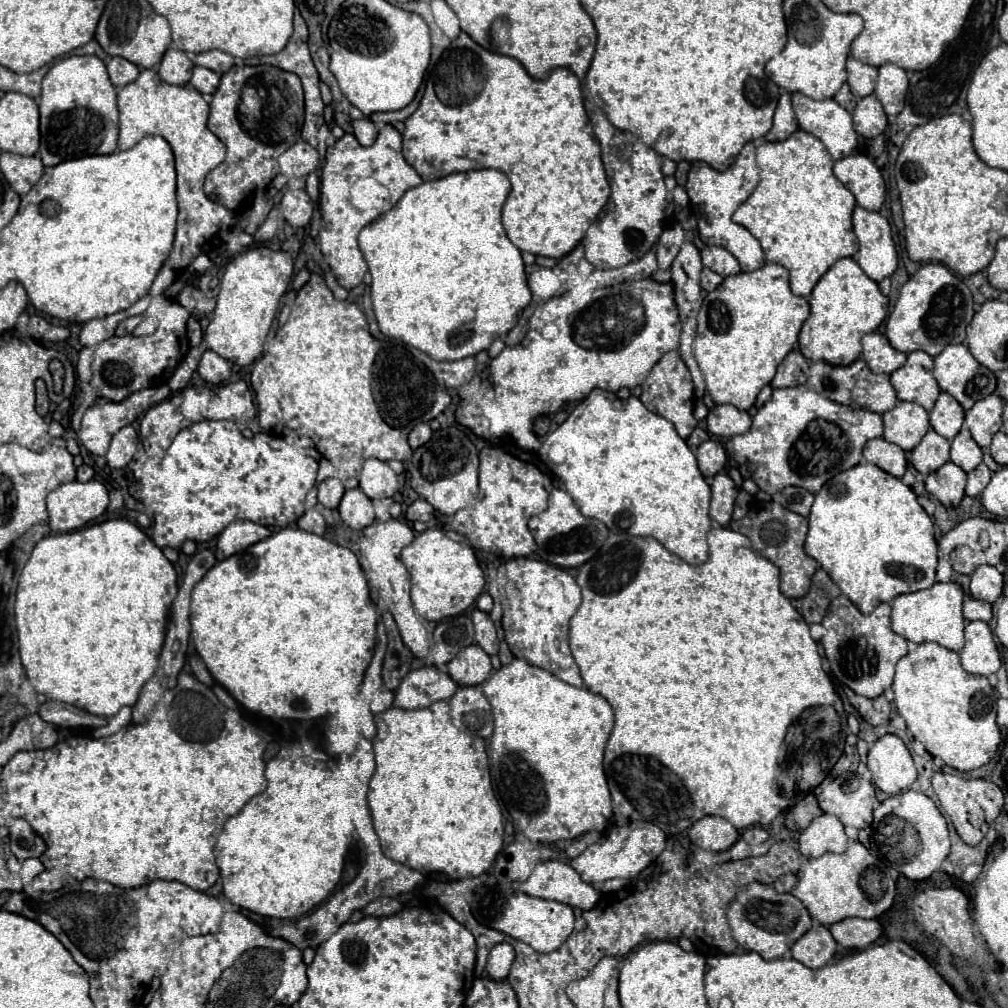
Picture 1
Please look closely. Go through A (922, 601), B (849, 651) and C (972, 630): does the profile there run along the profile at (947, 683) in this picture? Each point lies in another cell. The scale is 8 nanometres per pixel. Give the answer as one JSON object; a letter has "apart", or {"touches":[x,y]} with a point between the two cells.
{"A":{"touches":[939,645]},"B":{"touches":[895,667]},"C":{"touches":[972,673]}}

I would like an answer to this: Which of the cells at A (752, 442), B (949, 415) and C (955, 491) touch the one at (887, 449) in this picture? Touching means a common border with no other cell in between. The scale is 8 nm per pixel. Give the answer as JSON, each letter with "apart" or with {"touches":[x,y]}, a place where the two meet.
{"A":{"touches":[870,439]},"B":"apart","C":"apart"}

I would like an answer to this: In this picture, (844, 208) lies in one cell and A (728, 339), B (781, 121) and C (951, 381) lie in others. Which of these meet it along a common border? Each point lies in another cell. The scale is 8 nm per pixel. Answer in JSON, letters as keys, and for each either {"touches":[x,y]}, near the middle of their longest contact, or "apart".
{"A":{"touches":[788,278]},"B":{"touches":[781,139]},"C":"apart"}

